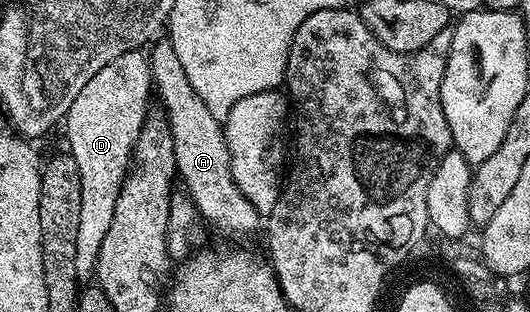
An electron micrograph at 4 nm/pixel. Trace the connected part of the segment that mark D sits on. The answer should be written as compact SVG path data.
M142 51L125 53L120 59L112 59L108 67L100 67L88 84L72 99L72 107L66 112L66 141L68 152L80 166L80 228L76 235L76 271L79 278L93 274L98 267L100 245L104 243L104 235L108 235L108 227L112 227L112 211L116 211L116 199L120 195L122 185L126 182L126 174L132 165L133 146L140 135L142 124L148 116L146 108L150 105L152 95L152 78L147 54Z

